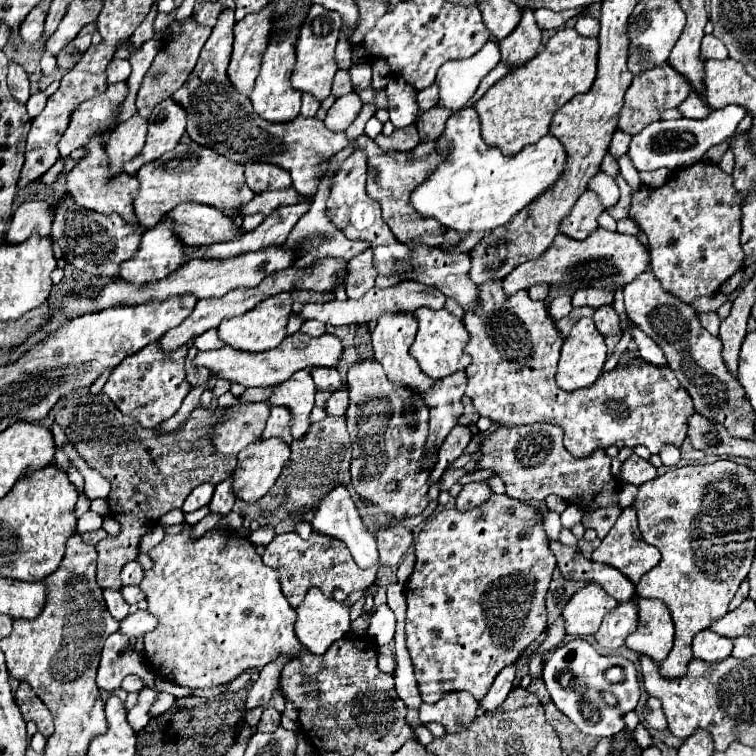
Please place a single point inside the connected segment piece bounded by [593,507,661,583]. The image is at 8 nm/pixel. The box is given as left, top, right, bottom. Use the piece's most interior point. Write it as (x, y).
(623, 548)

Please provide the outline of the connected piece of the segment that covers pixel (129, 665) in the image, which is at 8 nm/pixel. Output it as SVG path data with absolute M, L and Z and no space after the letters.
M109 635L101 651L101 663L97 671L97 685L105 691L115 691L127 675L139 675L145 685L153 687L155 675L147 669L141 655L135 649L129 649L129 637Z

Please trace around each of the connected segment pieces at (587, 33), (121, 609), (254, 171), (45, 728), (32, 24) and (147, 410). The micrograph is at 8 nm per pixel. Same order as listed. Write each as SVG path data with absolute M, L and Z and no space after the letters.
M583 15L583 17L577 21L575 29L577 29L583 37L597 37L599 35L599 21L593 19L591 15Z
M103 589L103 597L105 597L107 609L109 609L109 613L113 615L113 619L121 621L123 617L129 615L129 605L123 601L121 591L115 591L115 589Z
M251 163L245 165L245 179L251 191L267 191L267 189L287 189L291 187L291 177L281 167L269 163Z
M19 683L15 691L15 701L21 709L23 719L35 721L39 733L53 733L53 719L49 709L43 705L43 701L33 693L33 689L27 683Z
M35 7L27 17L25 21L21 23L19 27L19 37L23 43L29 43L29 45L35 45L39 39L41 39L41 33L43 33L43 21L45 21L45 9L41 7Z
M155 343L141 351L125 357L109 375L101 393L105 393L115 407L127 417L133 417L141 427L155 429L159 423L169 419L181 407L181 401L191 391L191 383L185 379L185 355L187 345L179 347L171 355L163 355Z

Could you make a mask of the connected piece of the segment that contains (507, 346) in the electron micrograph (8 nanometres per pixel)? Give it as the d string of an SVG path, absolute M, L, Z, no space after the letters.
M489 281L479 285L481 305L477 311L465 313L465 327L471 335L465 351L471 355L471 363L467 365L467 389L465 395L473 401L479 415L489 417L499 427L515 427L515 425L531 425L531 423L555 423L565 431L565 449L573 457L587 457L591 451L615 447L635 447L645 445L651 453L659 453L659 449L667 443L679 447L687 435L687 417L695 413L693 401L683 385L677 381L671 367L657 367L641 357L631 359L629 363L619 363L615 369L601 373L599 379L579 391L563 391L555 383L555 371L559 361L559 351L563 345L563 337L559 335L553 319L547 313L547 305L543 301L531 301L527 291L519 291L511 297L503 293L501 281Z

